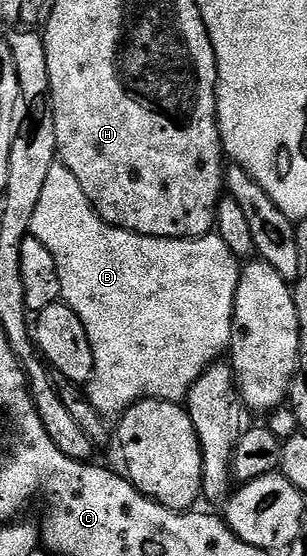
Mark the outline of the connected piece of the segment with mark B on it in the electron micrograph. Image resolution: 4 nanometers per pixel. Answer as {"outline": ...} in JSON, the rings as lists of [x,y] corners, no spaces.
{"outline":[[[60,161],[54,162],[48,169],[48,177],[44,181],[44,190],[40,193],[40,201],[36,201],[36,213],[32,213],[30,235],[52,253],[56,261],[56,273],[60,273],[61,302],[66,303],[76,317],[80,317],[80,325],[84,325],[84,333],[88,333],[88,345],[92,345],[92,361],[94,372],[90,382],[85,384],[84,394],[96,410],[104,417],[121,416],[123,411],[142,399],[159,399],[161,403],[182,403],[189,395],[192,385],[207,371],[212,364],[219,362],[227,354],[232,325],[234,324],[234,302],[240,274],[240,261],[224,245],[224,241],[216,233],[202,235],[199,239],[165,239],[155,235],[137,235],[135,231],[125,231],[106,223],[94,212],[84,189],[80,189],[80,181],[72,177],[72,173]]]}

